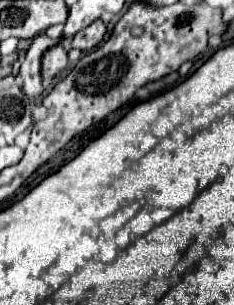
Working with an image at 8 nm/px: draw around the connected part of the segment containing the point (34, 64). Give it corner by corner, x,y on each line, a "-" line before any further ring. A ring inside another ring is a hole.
39,34
31,48
27,50
25,54
25,60
21,64
21,72
19,72
19,80
23,84
23,92
29,96
29,98
35,98
43,92
43,86
41,86
41,58
43,58
43,52
61,44
63,42
63,36
59,38
49,38
47,34

